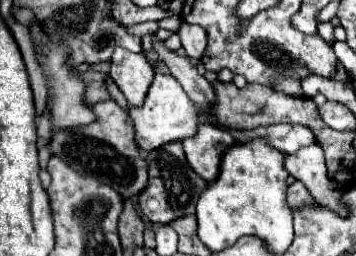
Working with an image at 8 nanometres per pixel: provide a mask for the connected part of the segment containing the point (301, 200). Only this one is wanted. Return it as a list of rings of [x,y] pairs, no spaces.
[[[290,185],[288,187],[288,205],[292,209],[302,209],[304,205],[318,205],[318,203],[316,199],[312,199],[312,195],[308,193],[304,185]]]

